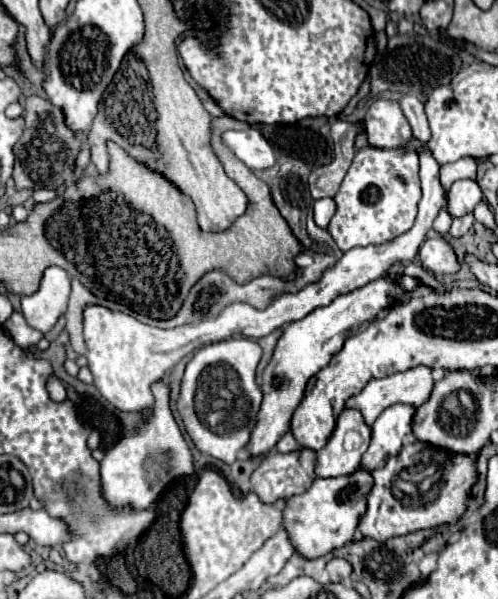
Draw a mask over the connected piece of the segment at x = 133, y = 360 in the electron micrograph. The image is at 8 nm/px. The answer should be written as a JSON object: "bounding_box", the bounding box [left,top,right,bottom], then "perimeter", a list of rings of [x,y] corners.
{"bounding_box":[83,145,445,411],"perimeter":[[[425,145],[421,147],[419,153],[421,159],[421,189],[423,189],[423,199],[419,201],[419,213],[415,219],[413,229],[409,229],[405,235],[397,237],[391,243],[385,245],[371,245],[371,247],[357,247],[341,255],[341,259],[329,267],[323,277],[317,283],[309,283],[305,289],[293,295],[281,295],[275,299],[265,311],[257,311],[255,307],[247,303],[233,303],[223,309],[221,315],[203,319],[193,325],[183,325],[175,329],[159,329],[145,325],[137,321],[133,315],[127,315],[123,311],[113,311],[103,305],[85,305],[83,309],[83,335],[85,335],[85,345],[87,345],[87,361],[89,369],[95,379],[95,387],[103,399],[107,399],[113,407],[121,411],[145,411],[153,407],[153,393],[151,393],[151,383],[157,379],[163,379],[167,371],[171,371],[177,361],[199,347],[207,343],[217,343],[223,339],[229,339],[233,335],[243,335],[243,337],[265,337],[271,331],[283,327],[285,323],[297,321],[305,315],[309,315],[317,307],[329,305],[337,295],[351,293],[353,289],[359,289],[367,285],[373,279],[379,279],[387,275],[389,265],[395,261],[411,261],[417,257],[421,243],[425,241],[427,231],[431,229],[431,223],[439,209],[445,203],[445,189],[439,183],[439,165],[432,157],[429,149]]]}

